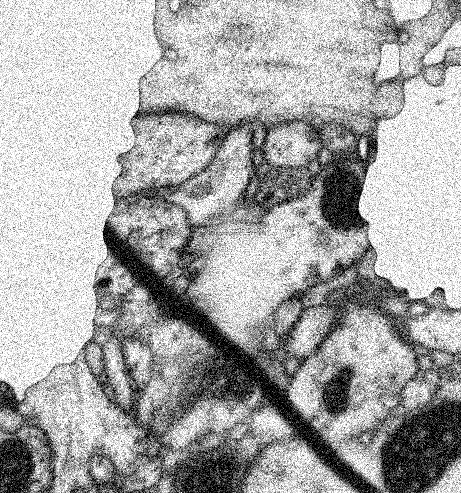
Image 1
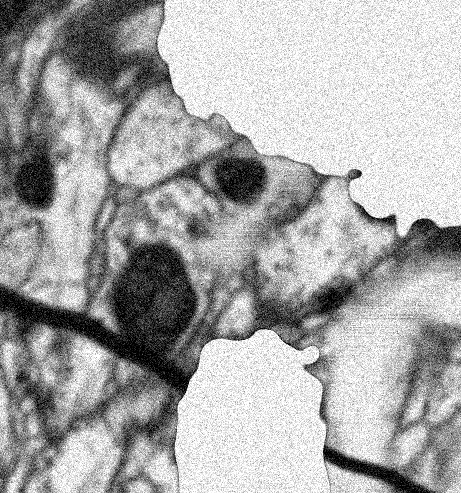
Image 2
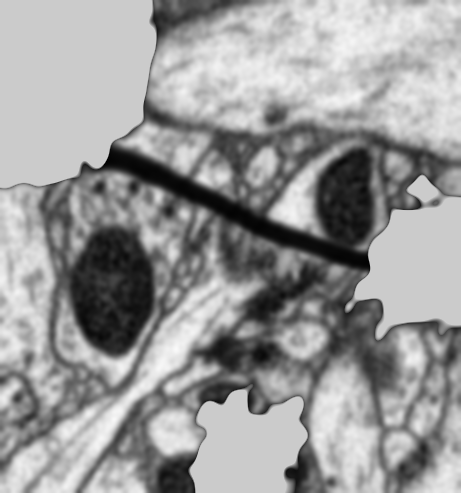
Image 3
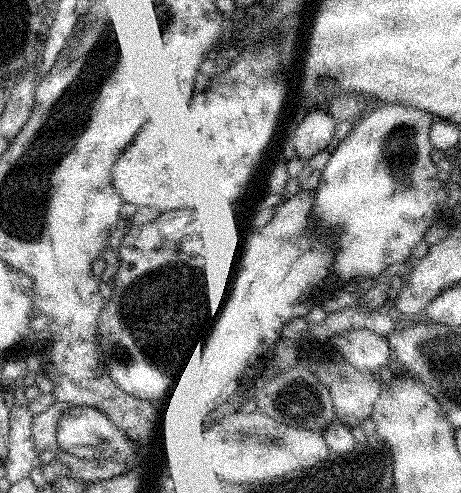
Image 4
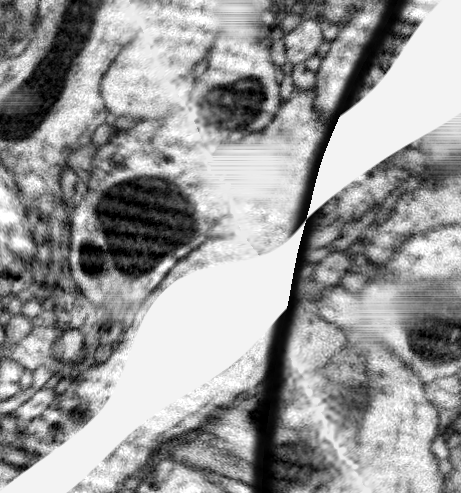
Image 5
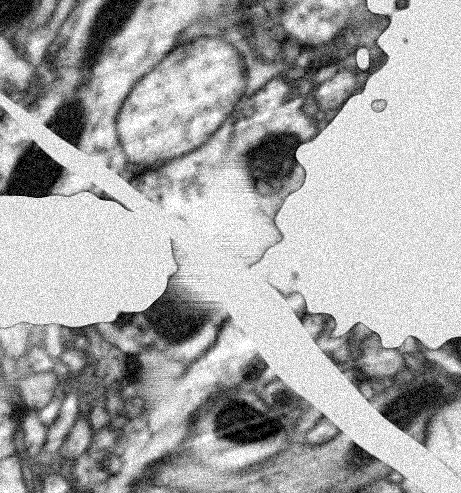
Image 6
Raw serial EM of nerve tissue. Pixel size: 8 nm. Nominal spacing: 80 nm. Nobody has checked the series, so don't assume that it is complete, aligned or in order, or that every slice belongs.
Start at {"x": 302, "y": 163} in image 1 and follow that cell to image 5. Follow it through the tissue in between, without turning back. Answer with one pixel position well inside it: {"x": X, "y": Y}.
{"x": 302, "y": 45}

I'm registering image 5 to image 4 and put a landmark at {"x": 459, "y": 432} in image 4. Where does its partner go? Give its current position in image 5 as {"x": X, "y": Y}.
{"x": 427, "y": 384}

